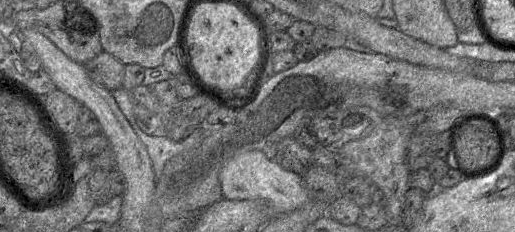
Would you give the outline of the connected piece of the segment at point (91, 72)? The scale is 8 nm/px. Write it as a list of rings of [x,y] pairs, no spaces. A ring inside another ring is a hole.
[[[101,52],[83,64],[91,80],[107,90],[122,87],[125,65],[111,54]]]

